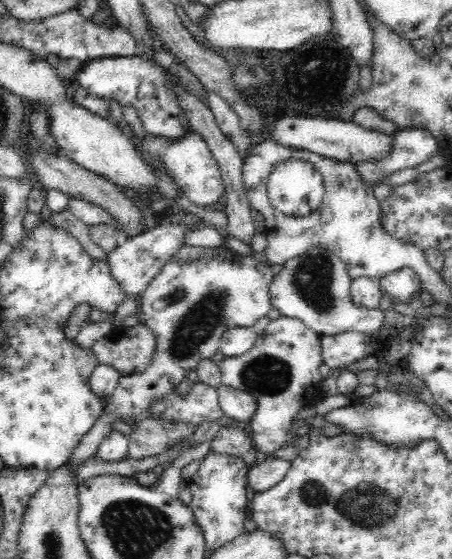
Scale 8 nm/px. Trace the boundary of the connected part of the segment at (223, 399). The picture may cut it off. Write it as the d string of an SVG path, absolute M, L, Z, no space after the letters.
M220 383L216 387L216 394L218 405L229 418L247 423L252 417L256 409L256 400L249 393Z

